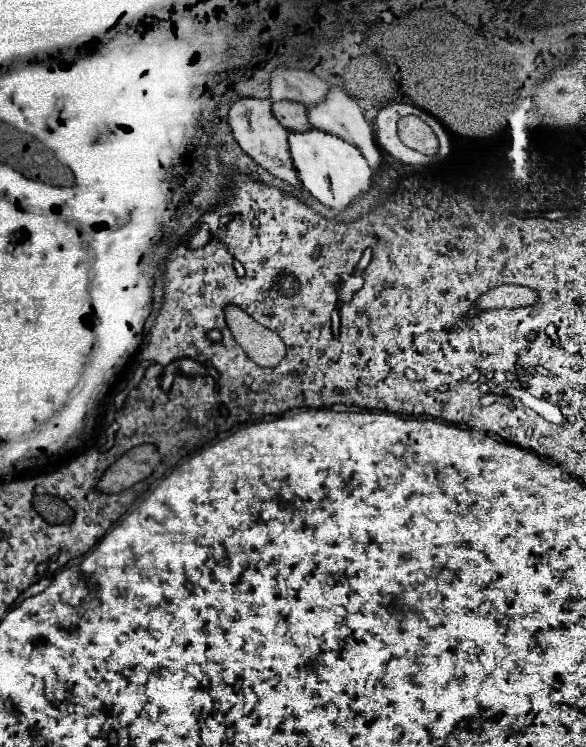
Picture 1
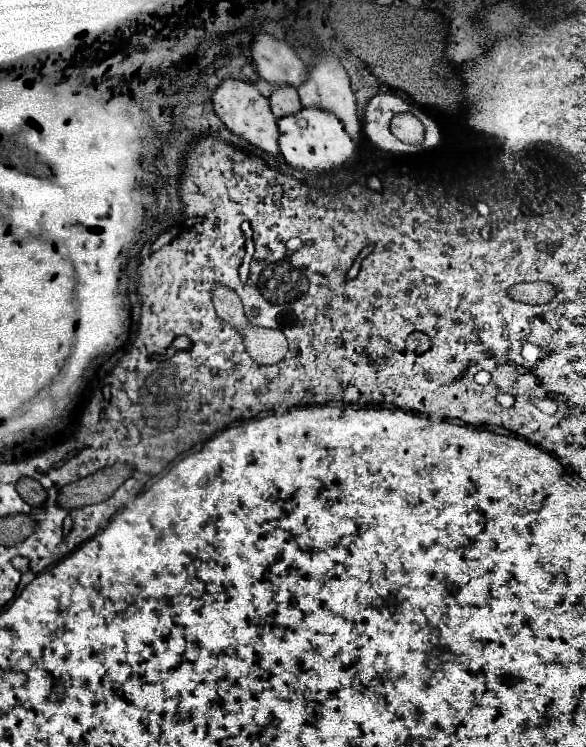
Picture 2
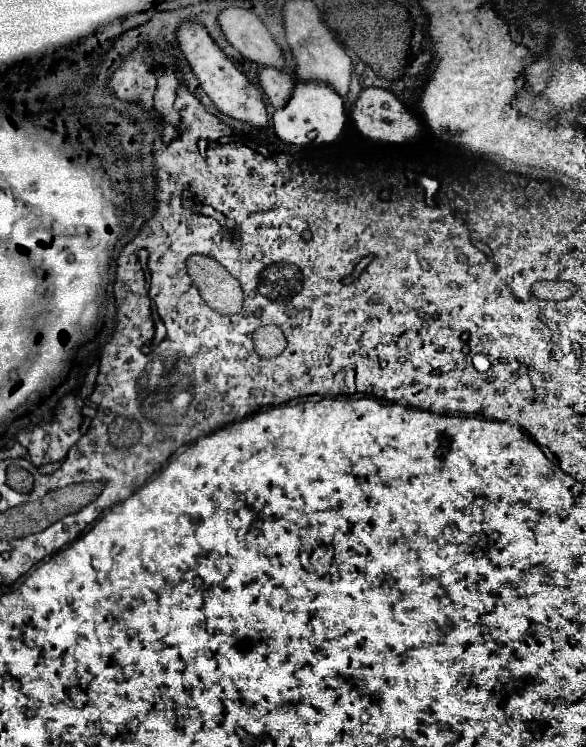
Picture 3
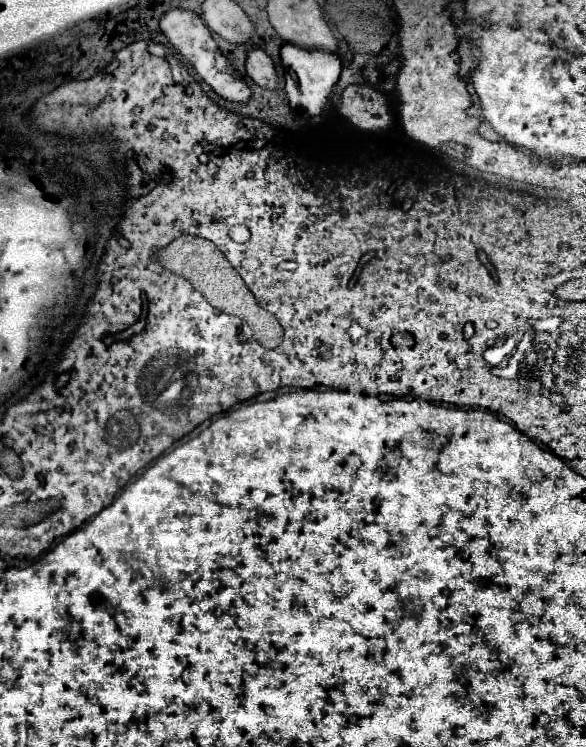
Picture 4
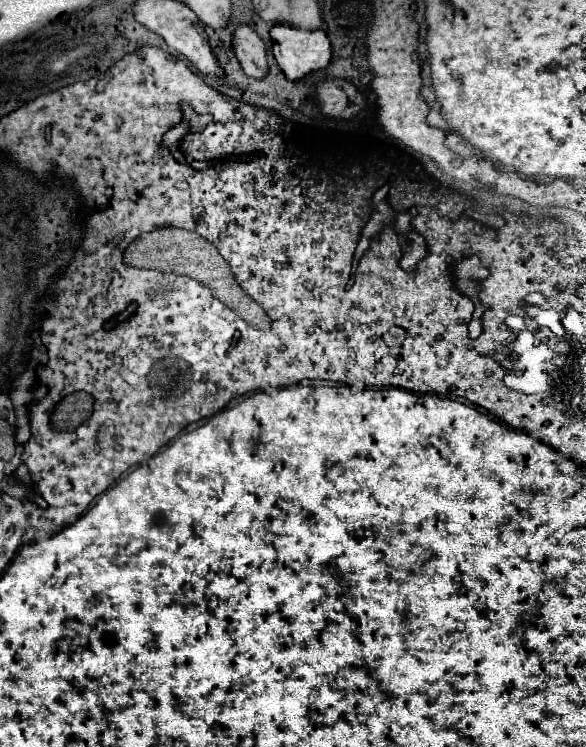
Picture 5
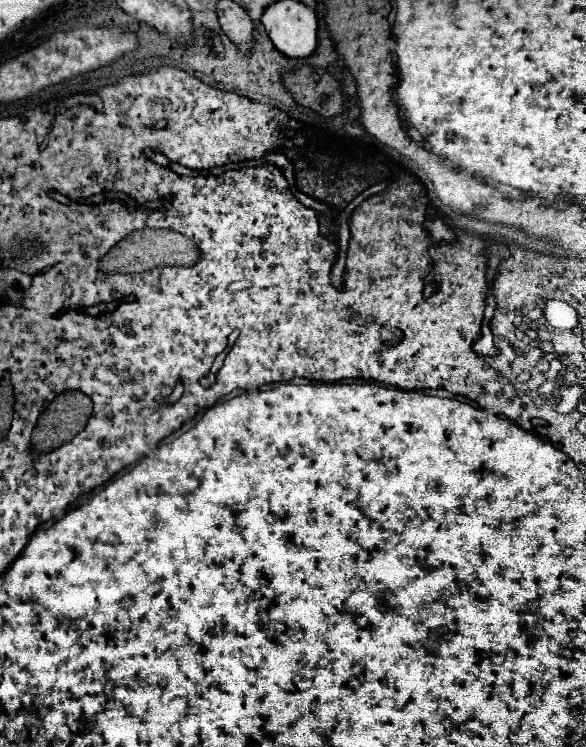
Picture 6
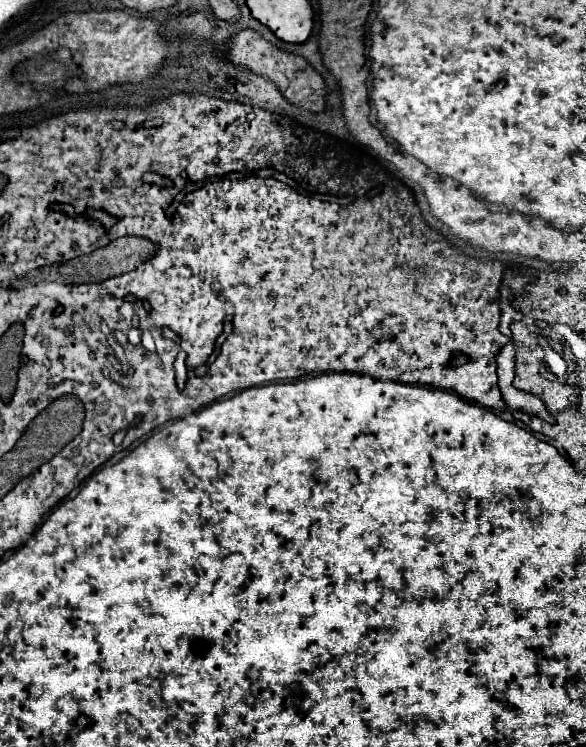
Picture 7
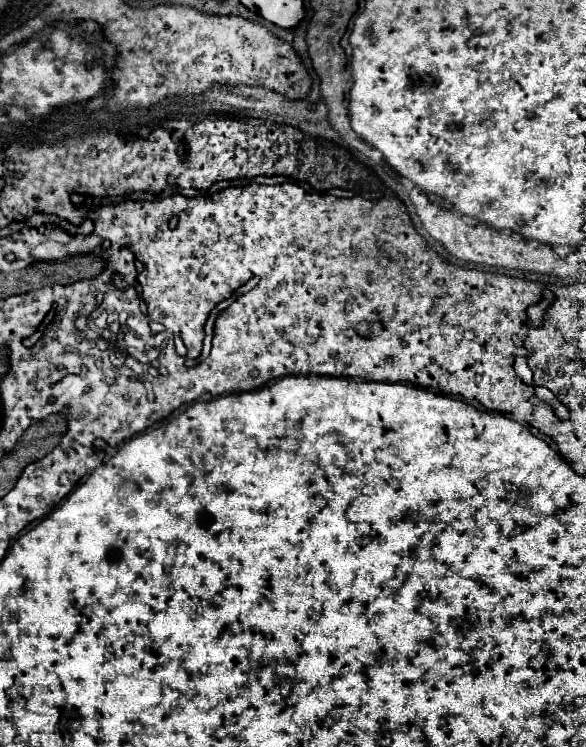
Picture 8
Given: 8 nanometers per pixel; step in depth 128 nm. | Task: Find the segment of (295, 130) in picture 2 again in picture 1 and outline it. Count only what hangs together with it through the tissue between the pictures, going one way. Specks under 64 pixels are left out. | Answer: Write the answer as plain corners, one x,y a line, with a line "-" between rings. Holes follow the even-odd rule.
308,130
304,134
290,132
290,154
294,160
294,166
298,170
298,176
304,184
304,188
320,200
326,208
342,212
350,208
358,198
366,196
372,188
372,170
366,162
366,158
356,150
352,144
322,132
322,130

